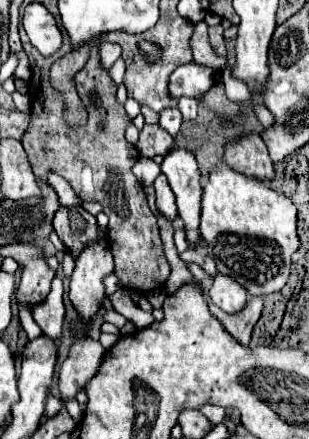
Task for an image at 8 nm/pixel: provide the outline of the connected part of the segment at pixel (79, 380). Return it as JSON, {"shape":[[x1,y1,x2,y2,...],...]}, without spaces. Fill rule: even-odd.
{"shape":[[82,334,71,346,65,363,59,371,59,391,61,399,75,397,79,389,97,373,103,361,105,349,97,340]]}

